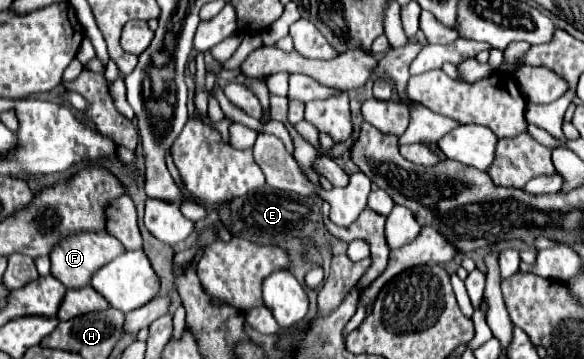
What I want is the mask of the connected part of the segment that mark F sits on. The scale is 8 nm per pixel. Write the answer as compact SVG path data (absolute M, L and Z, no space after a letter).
M105 230L101 232L77 232L73 236L67 236L63 240L59 240L59 244L51 250L49 258L51 258L51 276L55 276L65 288L79 288L79 286L87 286L91 282L91 276L105 264L109 264L111 260L115 260L117 256L121 256L125 252L123 244L107 234Z

